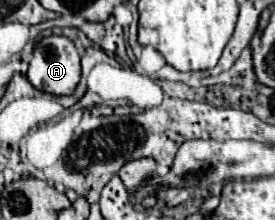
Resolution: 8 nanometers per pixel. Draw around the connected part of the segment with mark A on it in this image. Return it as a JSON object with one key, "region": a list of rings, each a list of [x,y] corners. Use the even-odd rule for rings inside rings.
{"region":[[[50,35],[36,43],[28,81],[52,95],[70,95],[80,81],[80,55],[68,37]]]}

